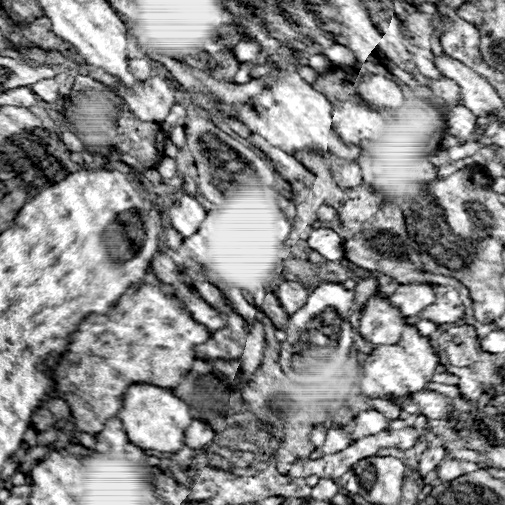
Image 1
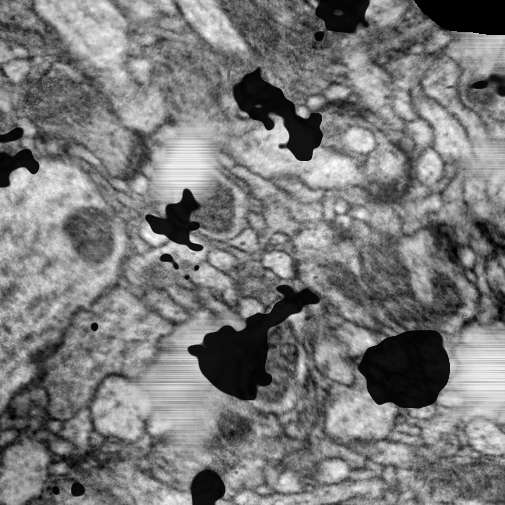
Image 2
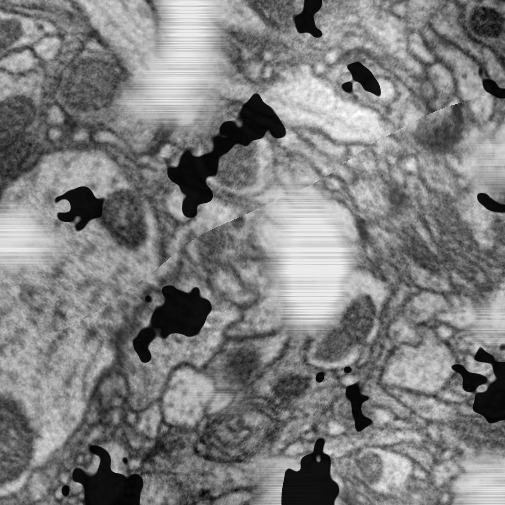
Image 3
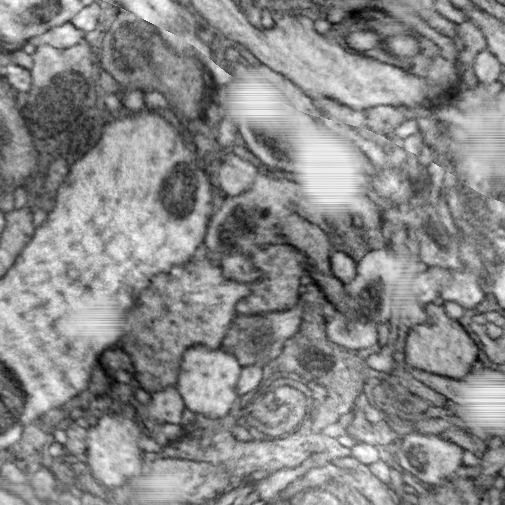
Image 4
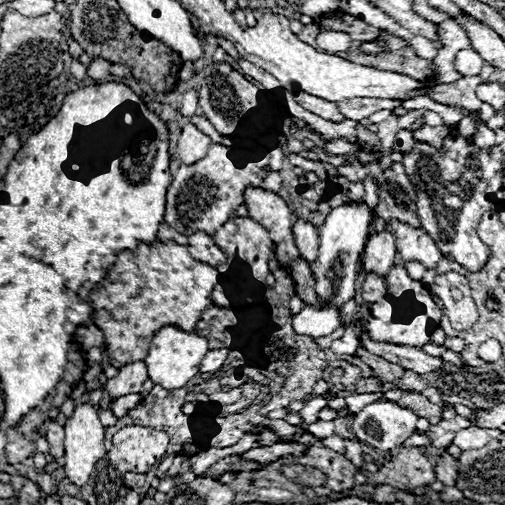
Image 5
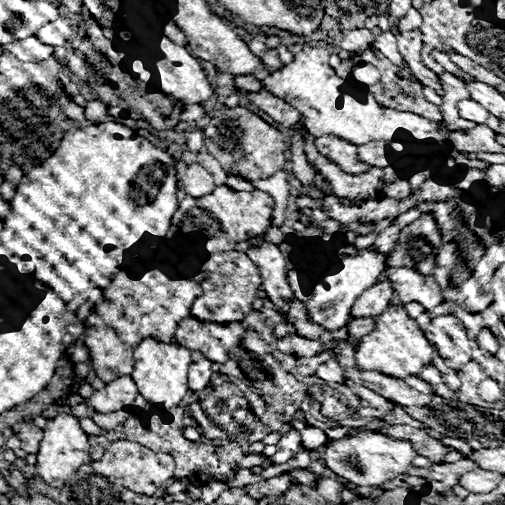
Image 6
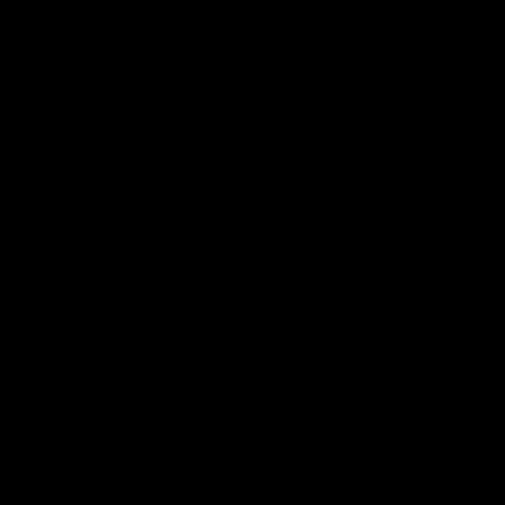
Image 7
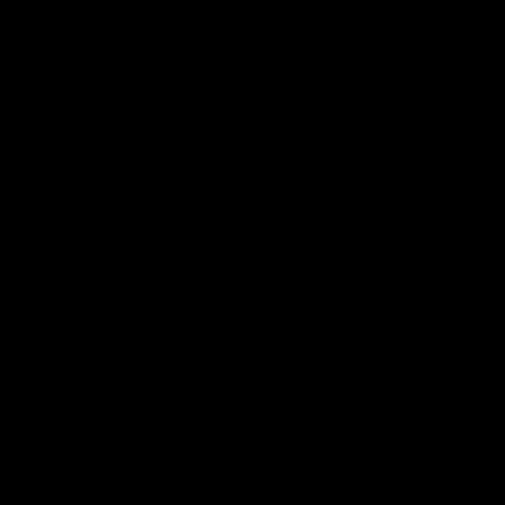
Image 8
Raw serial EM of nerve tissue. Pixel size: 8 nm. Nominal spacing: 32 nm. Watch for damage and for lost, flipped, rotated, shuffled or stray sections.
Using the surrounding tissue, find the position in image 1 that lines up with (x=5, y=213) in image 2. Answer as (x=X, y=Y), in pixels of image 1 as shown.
(x=48, y=226)

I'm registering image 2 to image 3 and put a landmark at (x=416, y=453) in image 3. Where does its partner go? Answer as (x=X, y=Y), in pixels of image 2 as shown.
(x=372, y=502)

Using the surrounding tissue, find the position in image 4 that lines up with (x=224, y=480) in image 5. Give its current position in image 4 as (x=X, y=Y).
(x=293, y=504)

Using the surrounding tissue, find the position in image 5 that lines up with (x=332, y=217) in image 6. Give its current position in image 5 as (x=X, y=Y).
(x=326, y=161)

